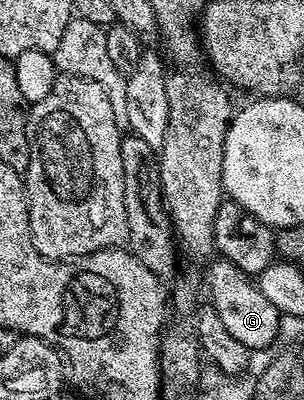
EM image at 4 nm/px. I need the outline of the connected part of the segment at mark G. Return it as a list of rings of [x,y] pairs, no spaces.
[[[219,258],[207,270],[207,286],[211,289],[210,305],[221,316],[228,332],[238,342],[245,344],[248,352],[254,352],[268,346],[277,336],[279,331],[280,312],[259,291],[258,285],[249,280],[248,275],[242,274],[240,270],[228,260]]]

